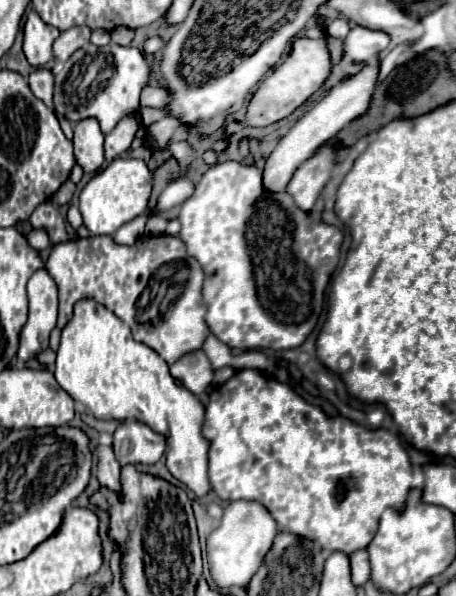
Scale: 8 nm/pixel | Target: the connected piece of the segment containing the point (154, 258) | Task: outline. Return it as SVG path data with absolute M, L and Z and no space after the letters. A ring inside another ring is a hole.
M88 236L60 242L52 246L46 270L58 282L58 328L72 318L74 302L80 298L94 298L124 320L134 340L150 346L166 364L174 364L184 354L198 350L210 334L204 322L204 272L198 262L186 254L184 242L176 236L142 236L132 246L116 244L112 236ZM156 272L160 272L156 298L138 304L142 290L148 288Z

